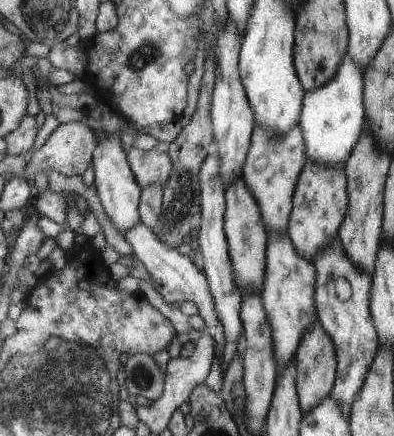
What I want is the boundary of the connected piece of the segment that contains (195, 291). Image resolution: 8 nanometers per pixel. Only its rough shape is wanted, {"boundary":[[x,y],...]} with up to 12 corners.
{"boundary":[[143,222],[123,232],[167,303],[192,301],[214,341],[204,384],[223,383],[224,327],[206,275]]}

